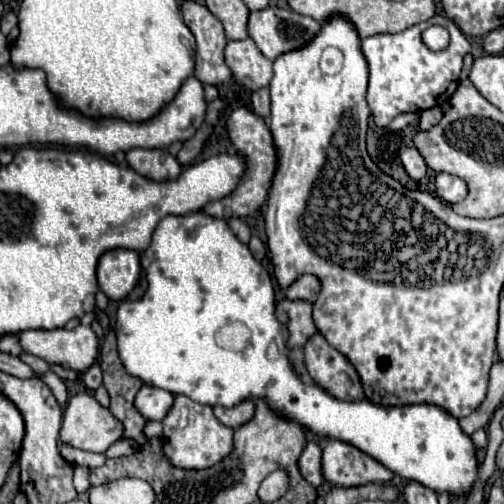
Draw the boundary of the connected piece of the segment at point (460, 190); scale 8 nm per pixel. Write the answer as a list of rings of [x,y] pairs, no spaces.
[[[438,174],[434,184],[436,184],[438,198],[444,200],[446,204],[456,204],[456,202],[464,200],[468,194],[466,182],[460,180],[458,176],[452,176],[452,174]]]

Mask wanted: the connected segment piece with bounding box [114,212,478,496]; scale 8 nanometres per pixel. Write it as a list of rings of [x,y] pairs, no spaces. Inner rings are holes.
[[[190,212],[186,216],[166,216],[158,228],[154,230],[154,236],[152,236],[152,244],[142,252],[140,256],[140,262],[142,262],[142,268],[146,272],[146,278],[148,278],[148,290],[144,292],[142,298],[138,300],[124,300],[120,306],[118,306],[118,312],[116,312],[116,338],[118,338],[118,354],[120,354],[120,360],[122,360],[122,366],[124,370],[130,374],[130,376],[136,376],[140,378],[144,384],[148,386],[156,386],[160,390],[168,390],[170,394],[184,394],[188,398],[192,398],[194,402],[200,402],[200,404],[206,404],[206,406],[226,406],[226,408],[232,408],[244,400],[258,400],[262,398],[270,410],[274,410],[274,414],[278,414],[280,418],[286,418],[290,422],[298,422],[302,428],[314,432],[316,436],[324,436],[324,438],[338,438],[342,442],[350,442],[352,446],[358,446],[358,450],[362,450],[364,454],[370,454],[372,458],[378,458],[378,462],[382,462],[388,470],[392,470],[394,474],[406,478],[406,480],[414,480],[414,482],[420,482],[436,492],[450,492],[452,496],[460,496],[460,494],[468,494],[476,482],[476,472],[478,472],[478,462],[476,462],[476,450],[474,450],[474,444],[470,440],[470,436],[466,436],[460,426],[458,426],[458,420],[452,418],[446,410],[434,406],[434,404],[410,404],[410,406],[378,406],[378,404],[372,404],[370,400],[356,400],[356,402],[344,402],[344,400],[338,400],[334,396],[330,396],[326,390],[322,390],[316,382],[312,384],[306,384],[300,374],[296,372],[296,368],[292,366],[292,360],[290,360],[290,352],[288,352],[288,330],[286,326],[282,326],[282,322],[278,322],[276,318],[276,294],[274,294],[274,286],[272,286],[272,278],[268,274],[268,270],[254,258],[254,254],[250,252],[250,248],[246,244],[242,244],[234,234],[232,230],[228,228],[226,220],[220,220],[220,218],[214,218],[214,216],[208,216],[204,212]],[[228,324],[242,324],[242,332],[236,334],[236,340],[238,342],[228,342],[224,344],[218,336],[222,334],[224,326]]]

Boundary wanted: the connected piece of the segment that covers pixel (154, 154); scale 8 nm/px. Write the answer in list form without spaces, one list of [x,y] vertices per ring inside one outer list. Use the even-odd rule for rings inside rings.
[[[132,148],[126,152],[126,162],[150,180],[174,180],[180,176],[180,164],[166,148]]]

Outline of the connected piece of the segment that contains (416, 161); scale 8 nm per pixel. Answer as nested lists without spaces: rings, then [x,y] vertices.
[[[414,146],[406,148],[406,150],[400,154],[400,160],[402,160],[402,166],[404,166],[406,174],[408,174],[412,180],[418,182],[418,180],[422,180],[422,178],[426,176],[428,166],[426,166],[424,158],[420,156],[420,152],[418,152]]]

